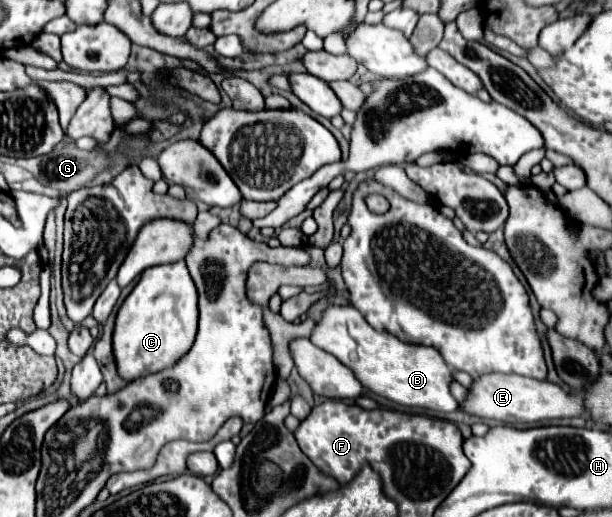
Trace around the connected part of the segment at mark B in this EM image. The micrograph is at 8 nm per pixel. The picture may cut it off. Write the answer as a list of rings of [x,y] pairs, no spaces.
[[[343,305],[343,307],[329,307],[323,315],[323,319],[317,323],[317,327],[313,329],[311,341],[321,347],[323,351],[335,355],[343,365],[347,365],[349,369],[355,371],[355,377],[373,393],[387,397],[399,405],[407,405],[407,407],[421,407],[421,409],[431,409],[431,411],[443,411],[443,413],[451,413],[459,409],[459,403],[455,401],[455,397],[451,395],[451,383],[455,381],[451,367],[445,363],[445,359],[439,355],[439,351],[435,351],[433,347],[415,347],[415,345],[407,345],[403,341],[399,341],[395,335],[389,333],[381,333],[377,329],[373,329],[365,317],[351,305]]]

